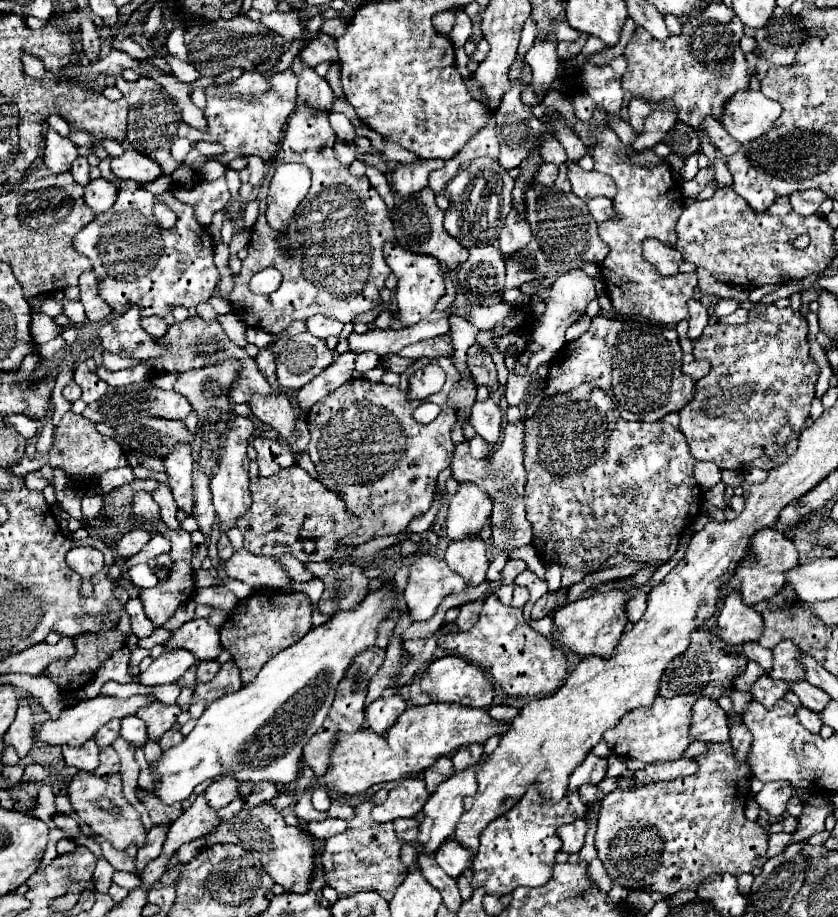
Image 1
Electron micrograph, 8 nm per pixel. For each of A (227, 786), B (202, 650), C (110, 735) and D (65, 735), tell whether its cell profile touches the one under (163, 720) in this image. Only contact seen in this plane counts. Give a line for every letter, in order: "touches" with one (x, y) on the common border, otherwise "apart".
A: apart
B: apart
C: apart
D: touches (144, 706)

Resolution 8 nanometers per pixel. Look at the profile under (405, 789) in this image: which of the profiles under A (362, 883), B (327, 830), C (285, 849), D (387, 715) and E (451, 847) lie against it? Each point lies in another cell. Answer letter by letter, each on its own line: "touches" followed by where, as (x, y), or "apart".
A: touches (374, 807)
B: apart
C: apart
D: apart
E: apart

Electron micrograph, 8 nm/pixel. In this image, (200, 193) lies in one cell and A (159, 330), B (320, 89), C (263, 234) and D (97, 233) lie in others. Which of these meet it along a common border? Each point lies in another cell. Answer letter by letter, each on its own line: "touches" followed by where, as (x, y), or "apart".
A: apart
B: apart
C: apart
D: touches (193, 211)

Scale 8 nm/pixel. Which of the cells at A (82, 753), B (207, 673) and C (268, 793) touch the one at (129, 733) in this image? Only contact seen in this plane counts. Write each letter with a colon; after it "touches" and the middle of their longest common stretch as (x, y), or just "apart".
A: apart
B: apart
C: apart

